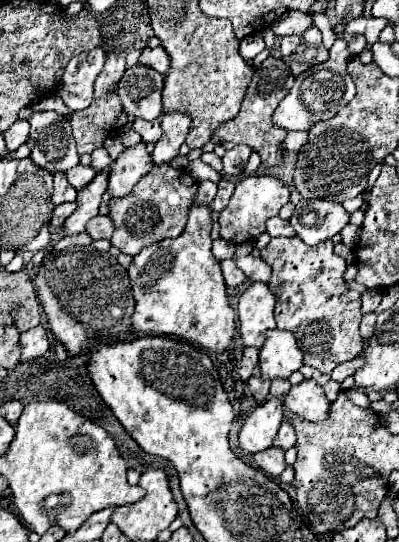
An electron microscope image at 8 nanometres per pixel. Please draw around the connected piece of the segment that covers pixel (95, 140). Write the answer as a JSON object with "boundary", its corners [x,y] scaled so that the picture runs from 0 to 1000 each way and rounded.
{"boundary":[[[271,101],[266,109],[266,120],[261,120],[261,131],[256,138],[241,146],[241,161],[236,161],[236,186],[231,186],[231,197],[211,201],[211,205],[195,205],[180,212],[175,220],[175,231],[180,231],[180,249],[190,256],[190,271],[195,271],[195,286],[211,286],[211,282],[231,282],[241,271],[251,271],[261,264],[266,253],[286,249],[291,242],[291,216],[296,208],[306,205],[301,197],[301,183],[291,172],[276,172],[281,157],[306,142],[306,135],[316,131],[316,109],[301,105],[301,101]]]}

